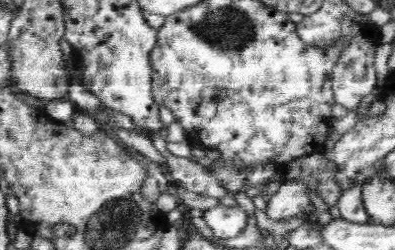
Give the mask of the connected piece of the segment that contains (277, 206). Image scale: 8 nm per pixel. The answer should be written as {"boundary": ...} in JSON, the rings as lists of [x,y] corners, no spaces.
{"boundary":[[[301,178],[285,179],[278,191],[268,198],[266,214],[269,218],[280,220],[301,214],[311,214],[315,206],[309,197],[309,187]]]}

